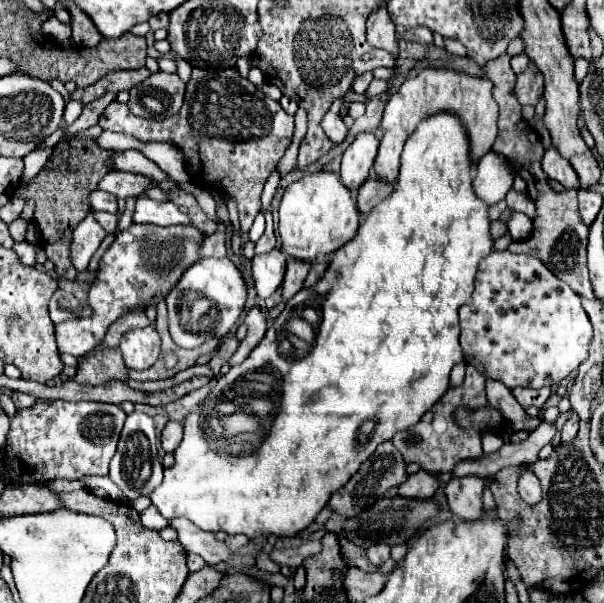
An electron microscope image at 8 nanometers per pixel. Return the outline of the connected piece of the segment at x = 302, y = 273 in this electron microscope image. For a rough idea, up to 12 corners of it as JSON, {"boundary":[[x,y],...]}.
{"boundary":[[289,259],[283,303],[303,289],[311,263]]}

